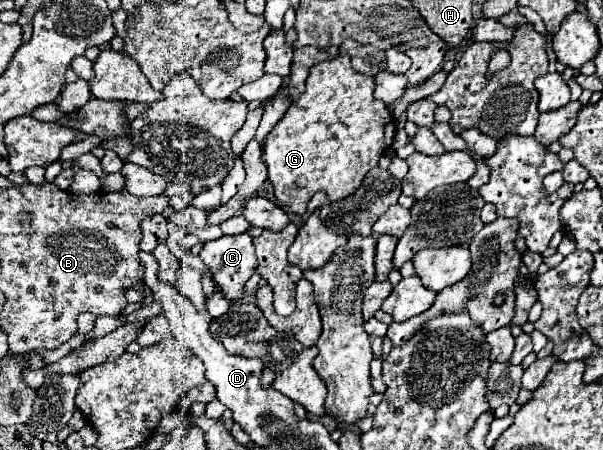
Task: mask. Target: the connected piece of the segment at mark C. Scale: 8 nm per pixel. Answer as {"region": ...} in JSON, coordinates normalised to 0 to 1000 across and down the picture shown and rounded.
{"region":[[[415,520],[368,524],[338,542],[332,573],[342,591],[352,591],[355,627],[365,649],[395,671],[405,658],[405,631],[425,604],[425,564]]]}

